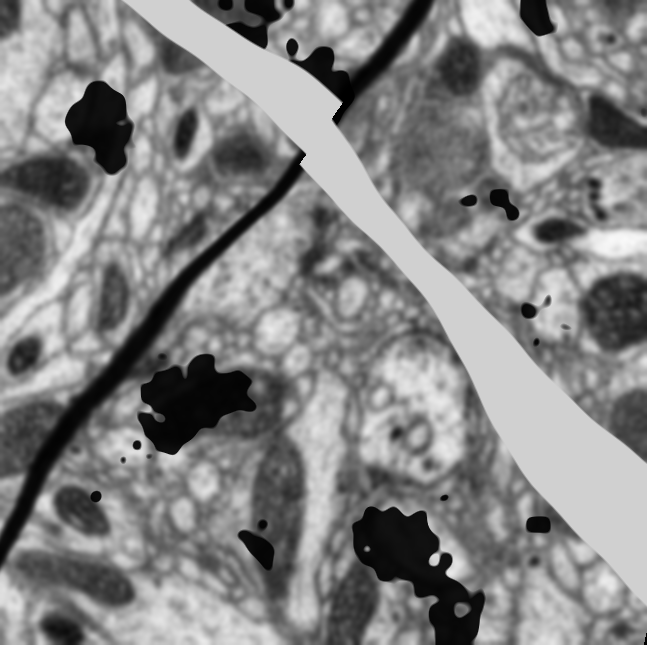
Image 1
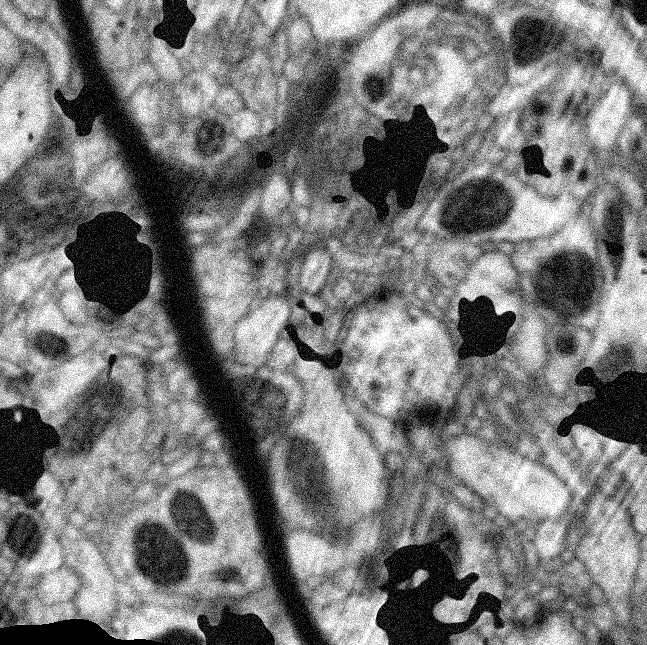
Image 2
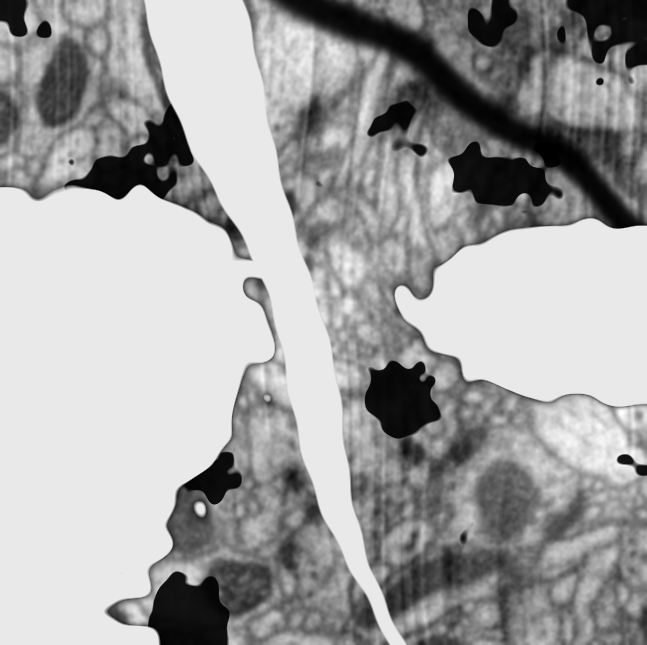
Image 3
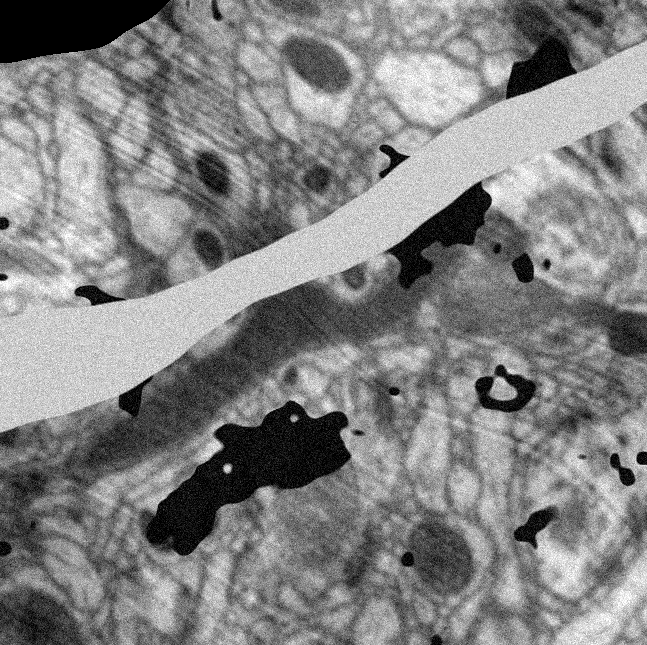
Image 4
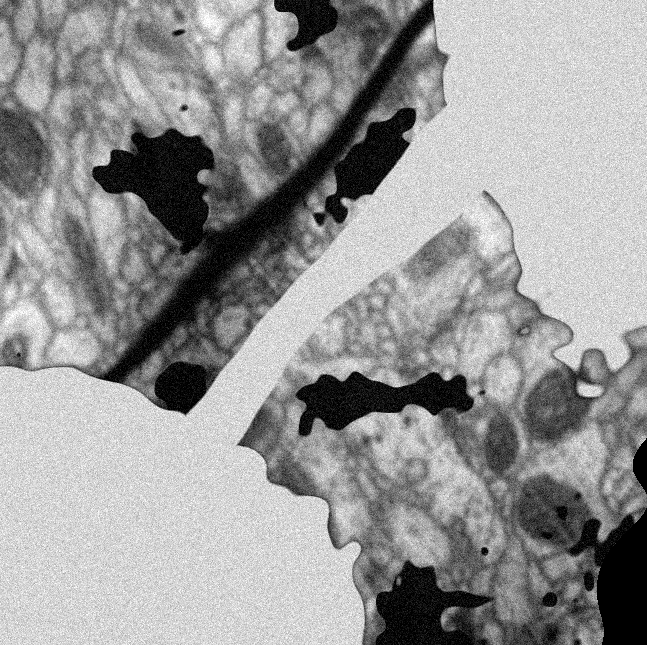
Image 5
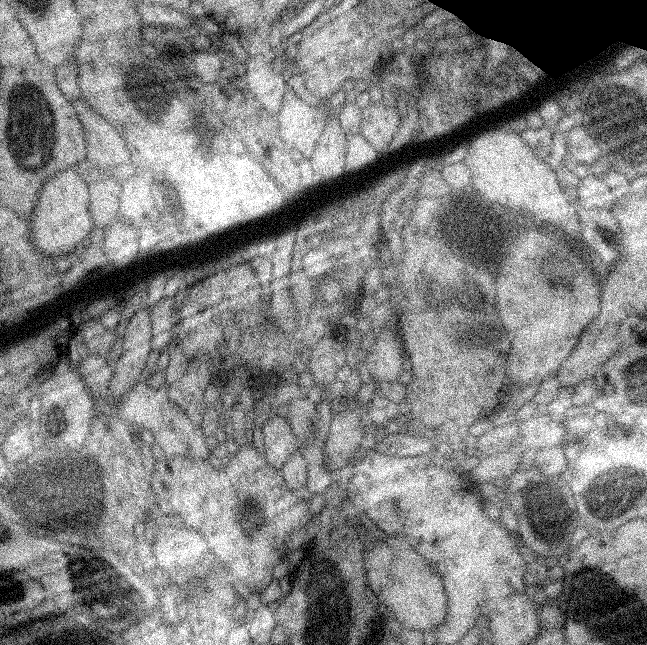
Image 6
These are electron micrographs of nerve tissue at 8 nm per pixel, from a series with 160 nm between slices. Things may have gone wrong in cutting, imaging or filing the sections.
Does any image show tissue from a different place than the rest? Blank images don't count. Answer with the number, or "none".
none

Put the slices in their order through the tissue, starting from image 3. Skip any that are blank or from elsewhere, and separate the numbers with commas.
3, 6, 5, 1, 2, 4

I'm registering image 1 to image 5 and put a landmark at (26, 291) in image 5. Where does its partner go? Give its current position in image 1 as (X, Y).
(49, 308)

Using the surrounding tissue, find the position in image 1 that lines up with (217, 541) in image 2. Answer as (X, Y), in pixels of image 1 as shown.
(97, 522)

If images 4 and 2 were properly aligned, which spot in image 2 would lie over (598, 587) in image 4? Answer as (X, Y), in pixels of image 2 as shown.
(437, 429)

